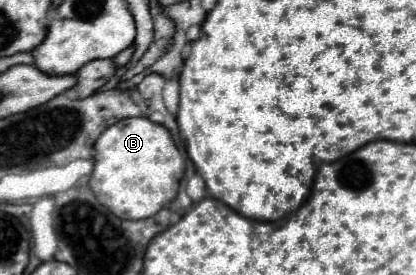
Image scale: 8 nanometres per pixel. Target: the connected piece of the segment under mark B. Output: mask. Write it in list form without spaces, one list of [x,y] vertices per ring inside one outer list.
[[[147,117],[121,119],[107,127],[95,143],[95,169],[89,179],[97,201],[121,219],[147,219],[177,197],[185,161],[171,133]]]

